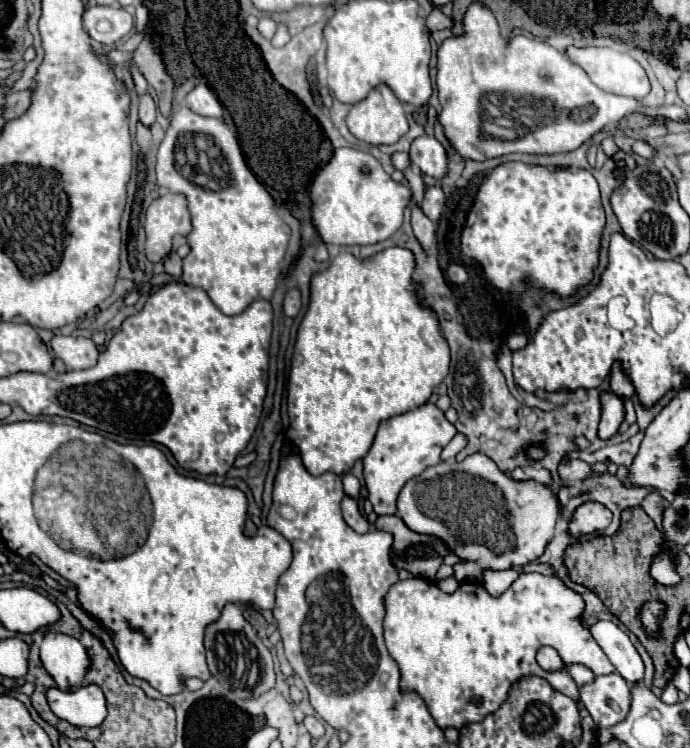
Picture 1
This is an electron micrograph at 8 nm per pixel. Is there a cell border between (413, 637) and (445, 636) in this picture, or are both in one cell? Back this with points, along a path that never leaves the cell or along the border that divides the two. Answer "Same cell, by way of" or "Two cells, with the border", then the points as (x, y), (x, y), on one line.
Same cell, by way of (429, 632)

